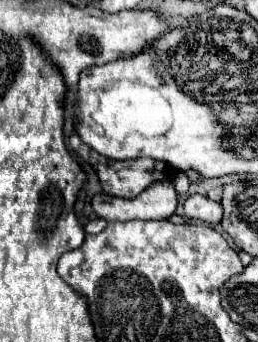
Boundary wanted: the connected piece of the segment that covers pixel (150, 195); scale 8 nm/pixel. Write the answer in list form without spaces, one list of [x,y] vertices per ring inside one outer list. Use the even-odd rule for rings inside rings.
[[[167,179],[163,183],[153,183],[135,199],[97,195],[93,199],[93,209],[105,221],[163,221],[175,213],[177,199],[173,181]]]

